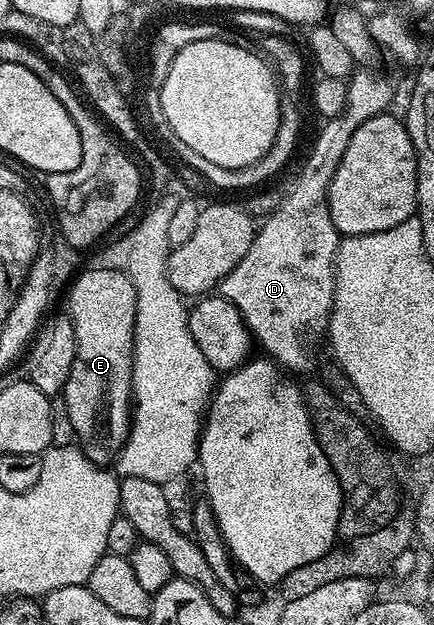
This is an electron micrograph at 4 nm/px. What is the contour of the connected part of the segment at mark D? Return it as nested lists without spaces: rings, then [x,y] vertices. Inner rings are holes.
[[[360,68],[347,79],[348,104],[342,113],[329,118],[324,127],[316,134],[312,147],[308,150],[308,159],[296,178],[296,183],[288,190],[288,196],[281,197],[280,206],[259,223],[256,238],[250,244],[250,252],[238,260],[238,264],[221,280],[218,287],[219,297],[233,302],[269,359],[275,360],[285,371],[293,370],[296,374],[308,374],[316,366],[316,345],[325,337],[328,321],[332,315],[332,305],[336,295],[336,253],[340,247],[341,235],[330,220],[328,207],[328,189],[330,180],[342,156],[346,154],[346,144],[350,136],[375,114],[383,114],[392,102],[392,82],[384,74],[371,74],[368,68]]]

